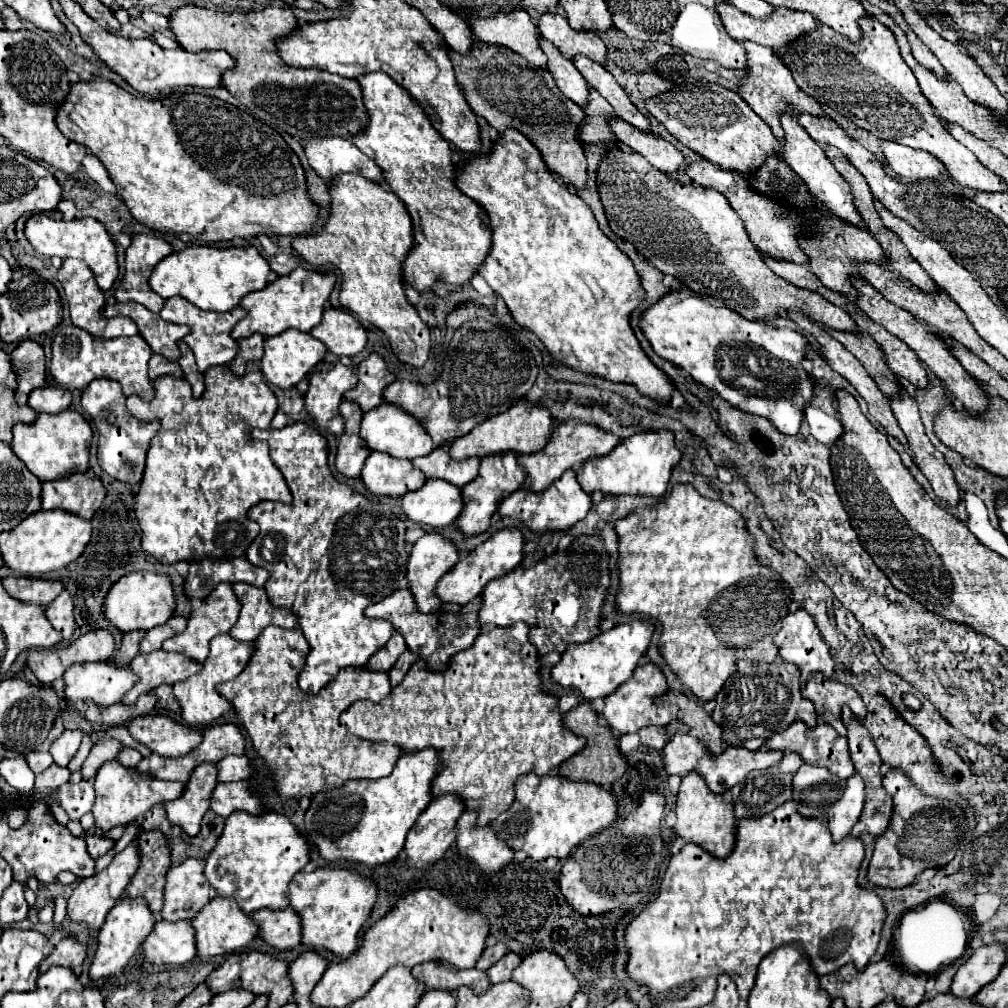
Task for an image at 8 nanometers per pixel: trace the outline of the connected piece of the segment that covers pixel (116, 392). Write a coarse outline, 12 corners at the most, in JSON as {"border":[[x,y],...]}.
{"border":[[96,378],[82,408],[106,474],[140,484],[156,422],[126,412],[118,382]]}

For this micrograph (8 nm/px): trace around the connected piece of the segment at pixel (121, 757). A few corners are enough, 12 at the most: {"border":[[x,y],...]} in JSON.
{"border":[[122,748],[118,762],[128,768],[142,760],[136,748]]}

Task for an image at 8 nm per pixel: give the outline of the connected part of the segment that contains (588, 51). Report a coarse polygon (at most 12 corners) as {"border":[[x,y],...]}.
{"border":[[544,14],[538,30],[566,58],[584,54],[608,62],[596,32],[572,30],[558,14]]}

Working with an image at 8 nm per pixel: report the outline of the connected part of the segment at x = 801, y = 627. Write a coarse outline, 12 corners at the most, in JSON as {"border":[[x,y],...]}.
{"border":[[806,610],[782,620],[778,654],[798,666],[812,672],[834,674],[830,648]]}

